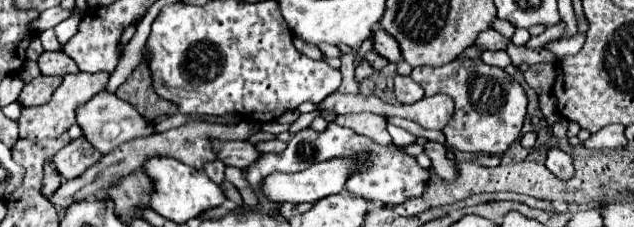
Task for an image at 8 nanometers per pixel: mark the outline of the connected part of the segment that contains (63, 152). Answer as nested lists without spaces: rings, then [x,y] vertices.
[[[84,137],[70,141],[64,149],[60,149],[52,161],[58,169],[58,173],[64,179],[74,179],[80,177],[90,165],[94,165],[94,161],[98,161],[102,153],[98,153]]]

